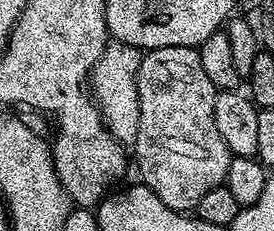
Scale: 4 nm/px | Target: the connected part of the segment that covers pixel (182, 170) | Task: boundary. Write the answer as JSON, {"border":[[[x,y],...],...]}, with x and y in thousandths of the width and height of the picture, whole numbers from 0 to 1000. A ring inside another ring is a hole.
{"border":[[[686,199],[584,203],[580,212],[522,225],[515,242],[518,264],[507,273],[504,325],[493,342],[493,377],[504,381],[507,403],[511,532],[507,567],[496,576],[496,602],[482,632],[485,693],[489,680],[504,693],[504,732],[518,745],[518,766],[511,766],[515,797],[536,801],[584,861],[584,879],[599,879],[617,905],[653,913],[719,909],[730,861],[745,861],[745,844],[759,844],[759,827],[774,827],[774,810],[788,810],[821,788],[825,727],[839,714],[839,680],[828,675],[832,649],[825,623],[818,619],[818,602],[803,602],[803,567],[788,567],[788,515],[781,511],[781,468],[788,463],[799,390],[781,381],[774,342],[759,342],[759,325],[745,325],[745,286],[730,277],[730,238],[723,234],[719,208],[693,208]],[[766,680],[810,684],[763,732],[752,710],[763,706]]]}

